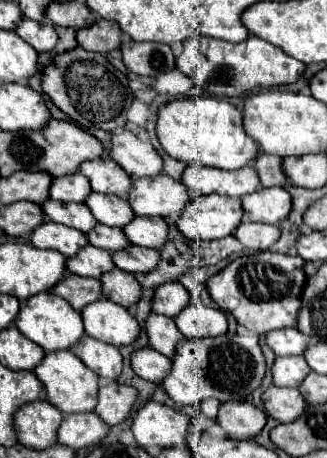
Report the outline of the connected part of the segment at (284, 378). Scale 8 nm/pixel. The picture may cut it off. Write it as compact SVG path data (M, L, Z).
M277 357L271 371L277 387L299 387L301 381L311 373L305 357Z

